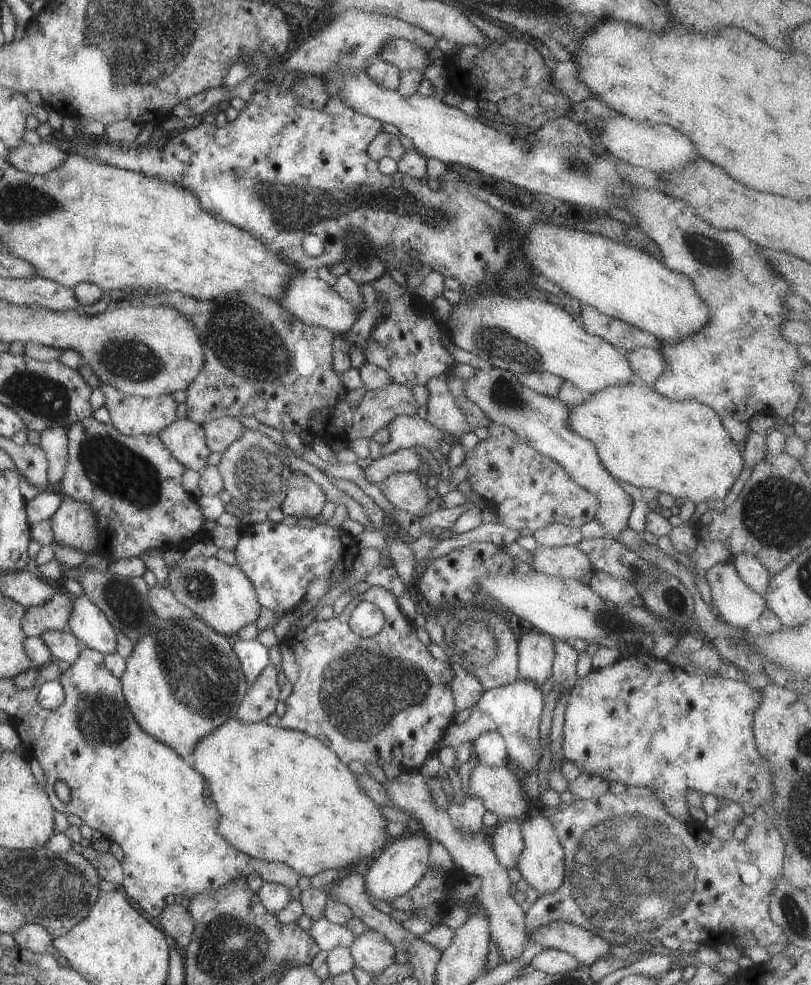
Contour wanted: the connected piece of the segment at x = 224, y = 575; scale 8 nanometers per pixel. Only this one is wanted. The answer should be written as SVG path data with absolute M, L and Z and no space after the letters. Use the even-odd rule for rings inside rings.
M196 556L192 559L180 558L168 568L166 587L182 605L212 628L219 635L233 639L242 626L255 622L260 604L250 580L237 568L215 557Z

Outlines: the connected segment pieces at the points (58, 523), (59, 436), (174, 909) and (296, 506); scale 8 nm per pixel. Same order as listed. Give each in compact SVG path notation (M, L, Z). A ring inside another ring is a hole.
M64 496L49 520L52 538L57 544L86 554L95 552L98 532L96 516L89 504Z
M49 427L40 432L38 445L41 450L44 450L46 456L48 486L56 487L62 479L64 466L68 459L66 442L66 429Z
M179 904L165 905L157 916L157 922L174 946L182 952L189 944L194 920L187 908Z
M291 472L288 478L286 495L280 510L295 518L319 518L321 507L327 502L321 488L303 474L293 477L294 473Z

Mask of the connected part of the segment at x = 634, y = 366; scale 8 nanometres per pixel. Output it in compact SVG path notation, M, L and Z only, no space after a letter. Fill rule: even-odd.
M649 347L630 350L625 356L634 378L650 387L666 365L660 352Z

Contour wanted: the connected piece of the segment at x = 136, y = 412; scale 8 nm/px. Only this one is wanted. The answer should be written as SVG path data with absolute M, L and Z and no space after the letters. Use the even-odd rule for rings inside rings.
M100 383L99 390L103 393L103 404L110 416L110 422L121 433L127 436L156 435L163 430L175 417L177 403L172 395L141 398L135 395L124 395L110 384Z

